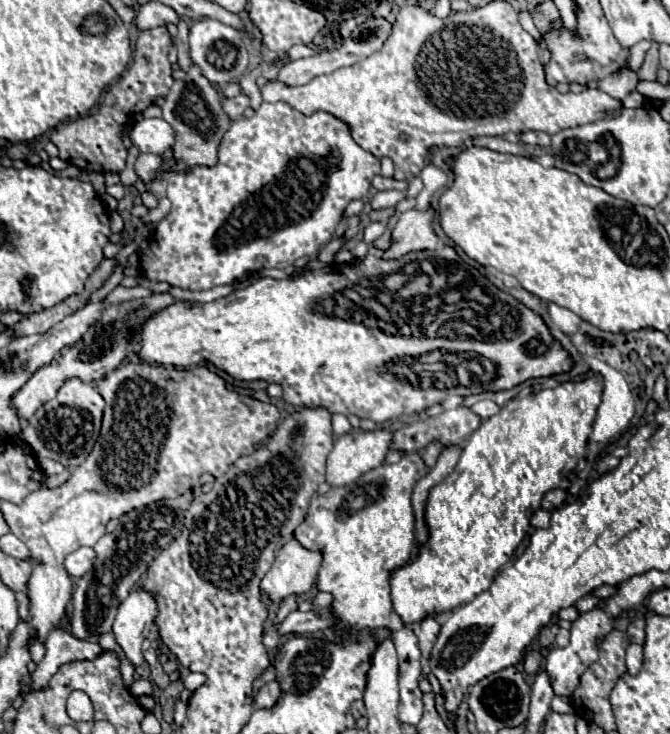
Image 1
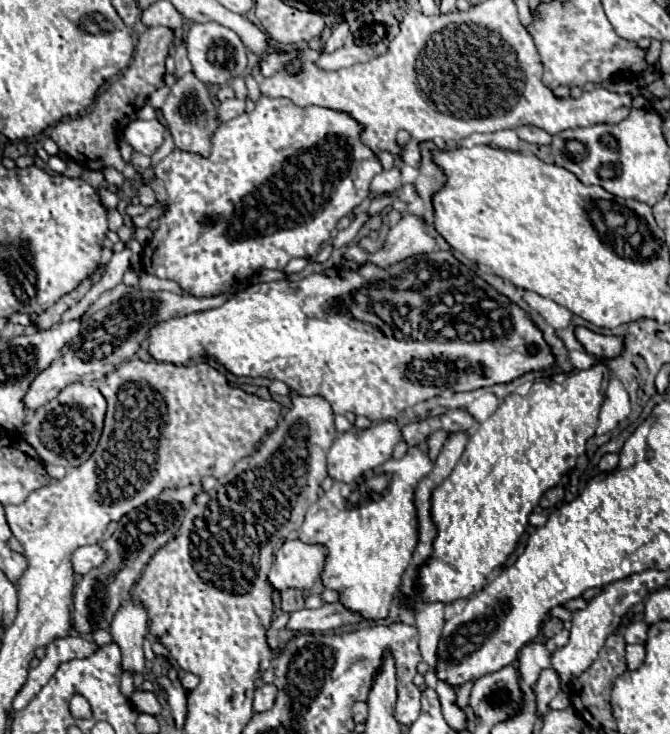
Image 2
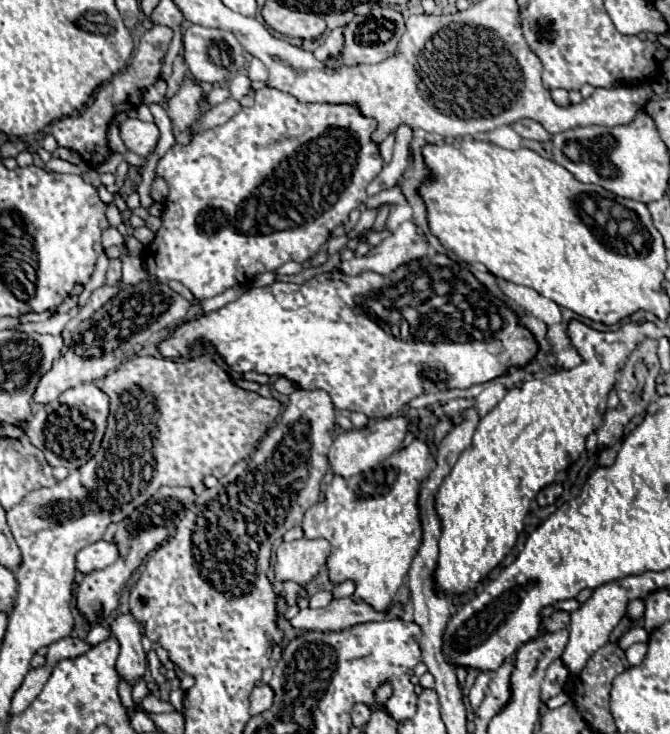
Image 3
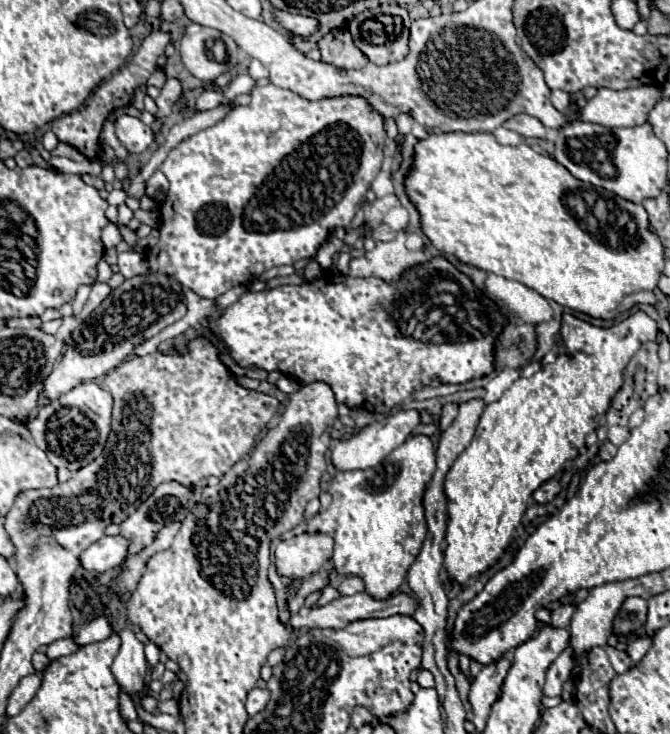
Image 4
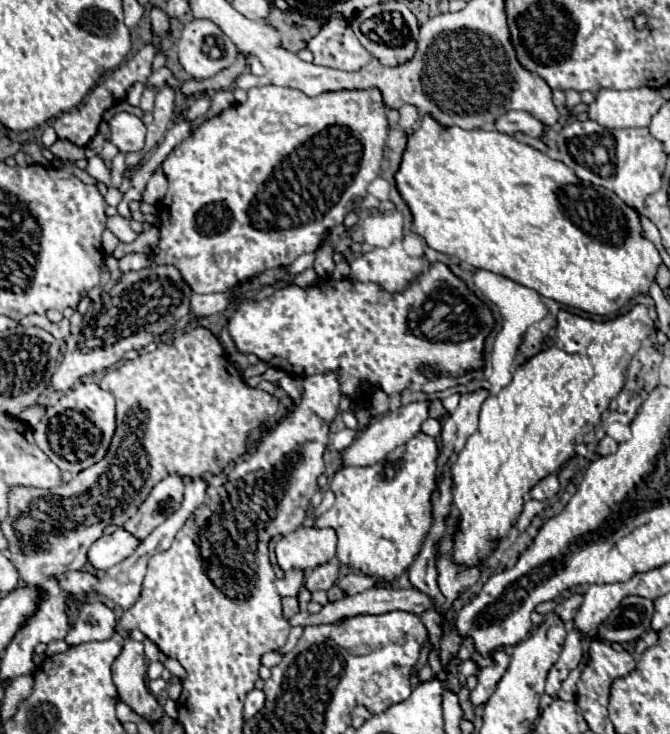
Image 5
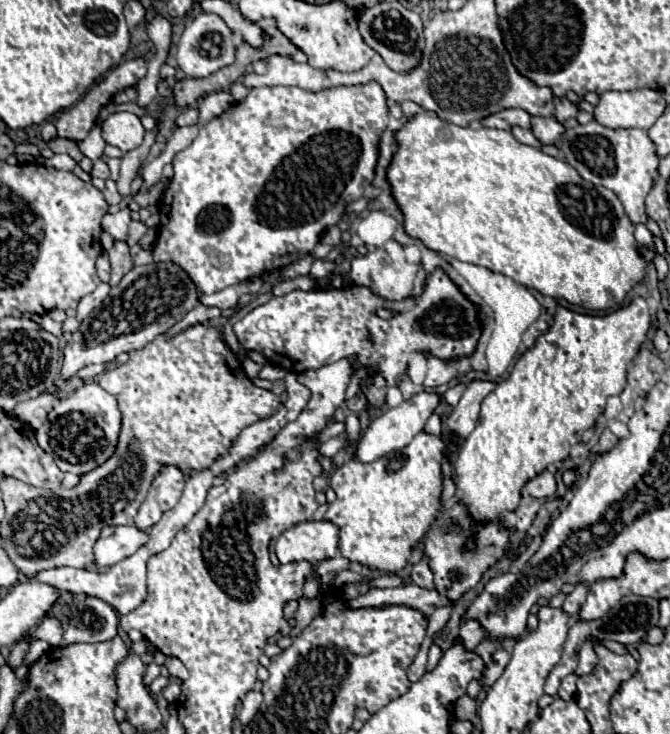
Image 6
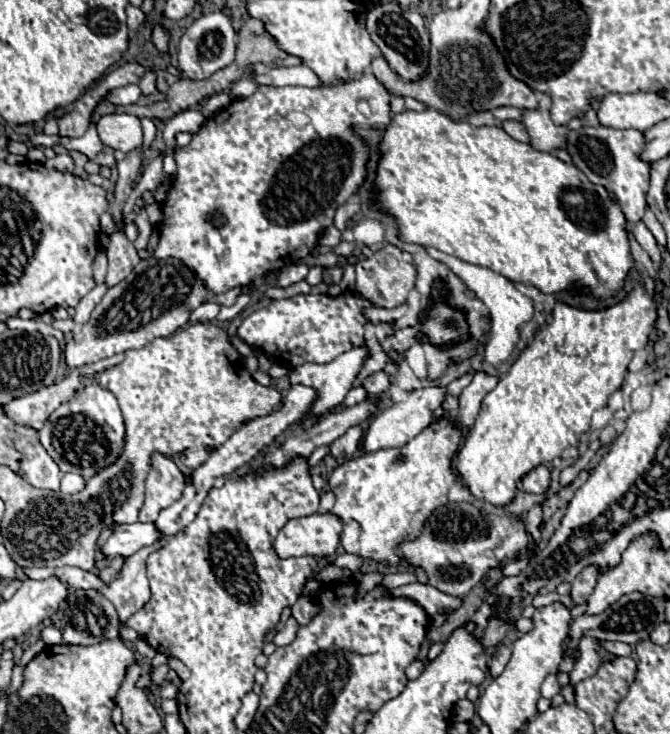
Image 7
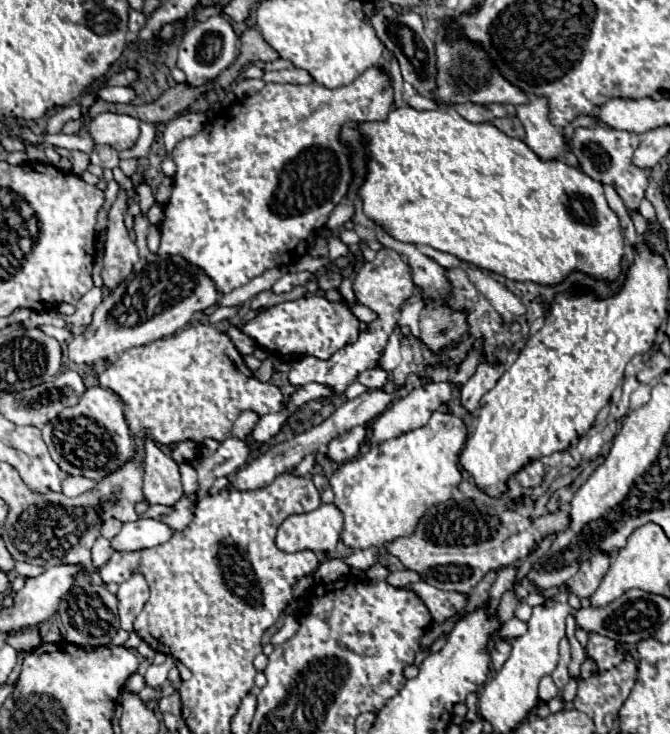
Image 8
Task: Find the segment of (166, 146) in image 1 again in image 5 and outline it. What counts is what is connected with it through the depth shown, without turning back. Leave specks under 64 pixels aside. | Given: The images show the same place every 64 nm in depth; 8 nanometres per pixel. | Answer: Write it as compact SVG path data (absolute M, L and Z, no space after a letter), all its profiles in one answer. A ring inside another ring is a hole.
M122 112L122 114L116 114L108 124L112 130L110 140L112 140L112 144L118 146L118 150L140 152L144 148L146 126L142 124L142 120L138 116Z

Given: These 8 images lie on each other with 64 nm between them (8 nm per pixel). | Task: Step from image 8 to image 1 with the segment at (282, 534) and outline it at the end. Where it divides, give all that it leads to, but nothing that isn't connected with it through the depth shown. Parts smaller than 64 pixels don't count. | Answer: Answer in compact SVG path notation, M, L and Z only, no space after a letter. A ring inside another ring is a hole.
M290 540L278 550L276 562L260 582L260 590L272 602L280 604L292 594L308 592L314 586L318 568L320 554L308 552L296 540Z

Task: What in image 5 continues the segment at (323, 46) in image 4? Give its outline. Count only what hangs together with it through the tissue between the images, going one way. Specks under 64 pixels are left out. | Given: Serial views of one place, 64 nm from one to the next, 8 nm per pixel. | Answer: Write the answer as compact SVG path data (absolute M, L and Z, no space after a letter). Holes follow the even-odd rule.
M332 16L308 42L308 50L314 54L314 64L338 70L360 70L372 60L342 16Z

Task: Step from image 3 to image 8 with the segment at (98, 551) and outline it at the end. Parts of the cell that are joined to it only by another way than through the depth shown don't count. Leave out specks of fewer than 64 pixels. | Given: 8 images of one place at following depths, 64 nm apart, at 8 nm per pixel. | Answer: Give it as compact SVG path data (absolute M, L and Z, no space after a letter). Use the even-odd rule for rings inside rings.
M138 518L136 522L126 522L110 542L116 552L136 552L164 544L170 536L172 530L166 524L160 524L160 520Z

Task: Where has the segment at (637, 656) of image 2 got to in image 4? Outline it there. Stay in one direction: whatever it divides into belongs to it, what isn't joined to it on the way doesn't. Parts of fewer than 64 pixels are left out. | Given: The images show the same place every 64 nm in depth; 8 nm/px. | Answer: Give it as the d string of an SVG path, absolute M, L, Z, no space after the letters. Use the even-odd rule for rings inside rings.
M636 638L634 642L630 642L630 646L628 646L628 656L632 658L632 662L634 664L638 664L640 660L642 660L642 656L648 652L648 648L650 648L650 644L652 644L652 638Z

